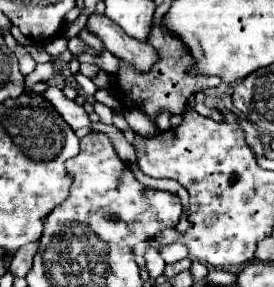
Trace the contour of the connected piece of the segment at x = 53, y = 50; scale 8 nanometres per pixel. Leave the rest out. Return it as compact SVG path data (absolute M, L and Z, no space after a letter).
M56 36L47 42L44 49L51 57L59 57L67 49L68 41L63 36Z

